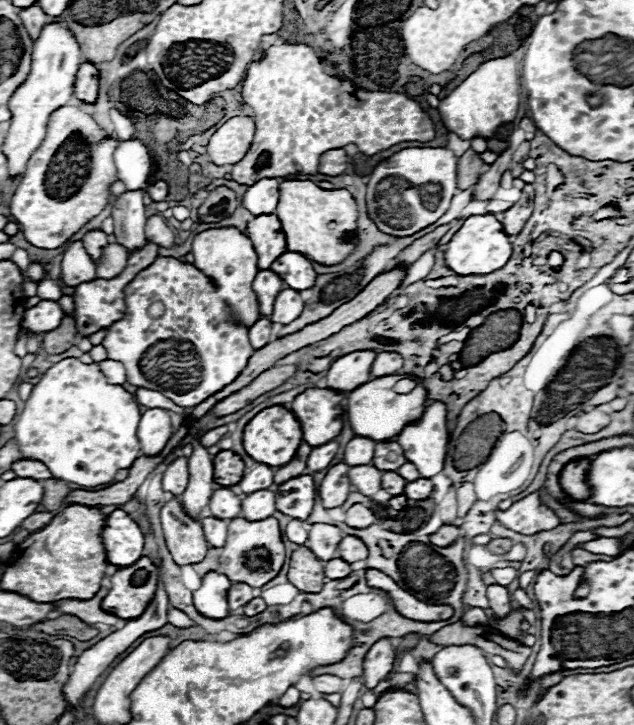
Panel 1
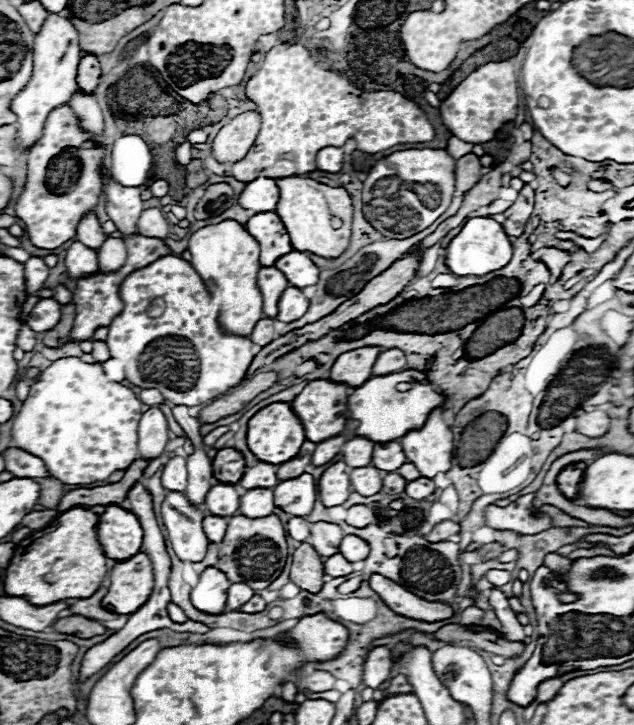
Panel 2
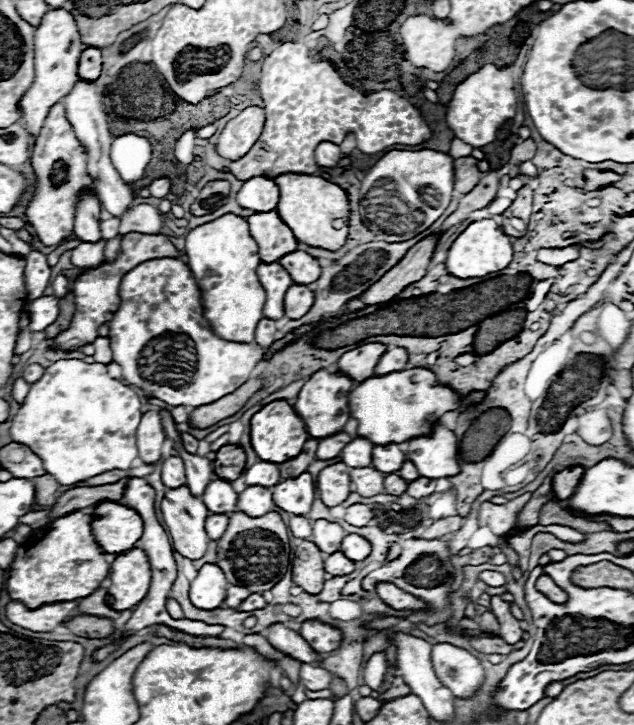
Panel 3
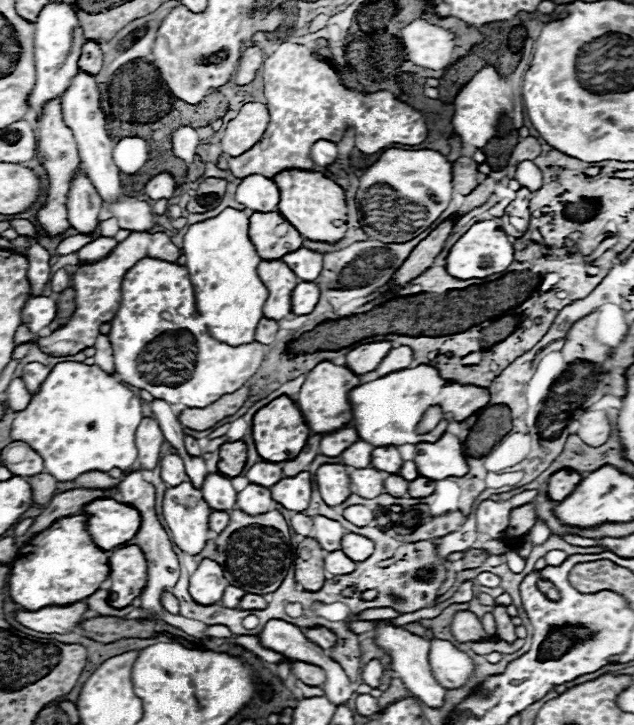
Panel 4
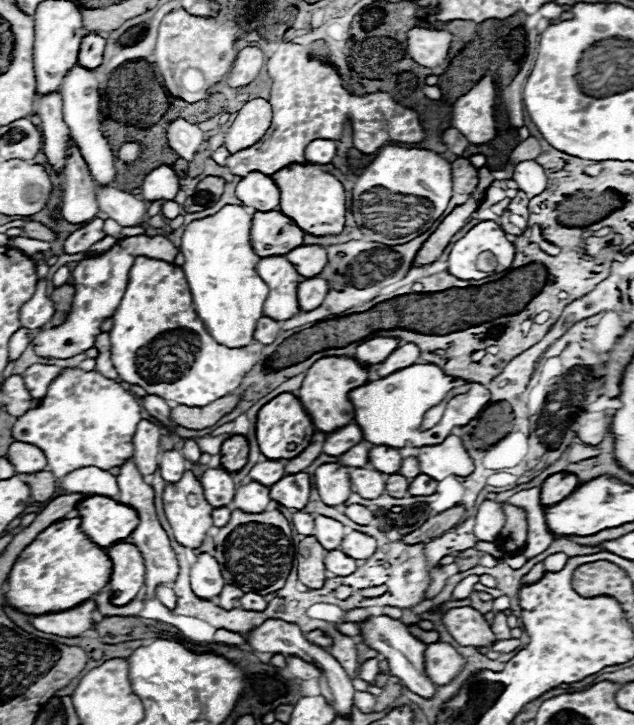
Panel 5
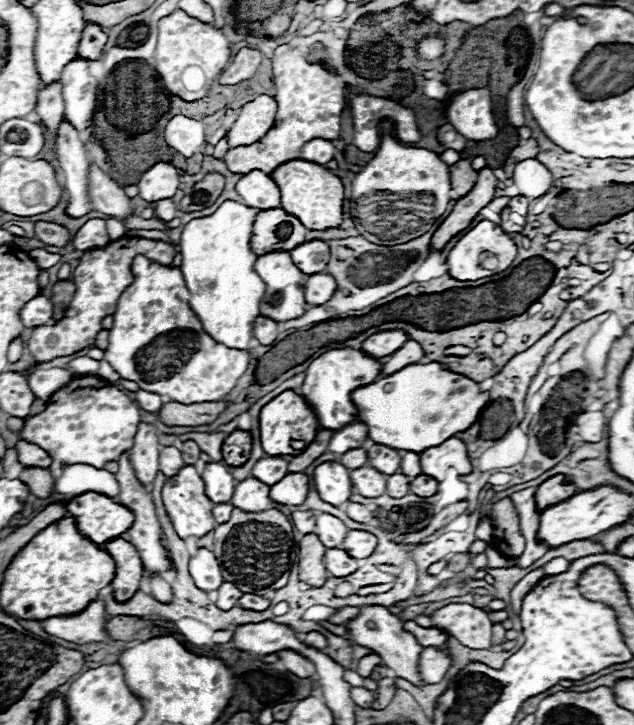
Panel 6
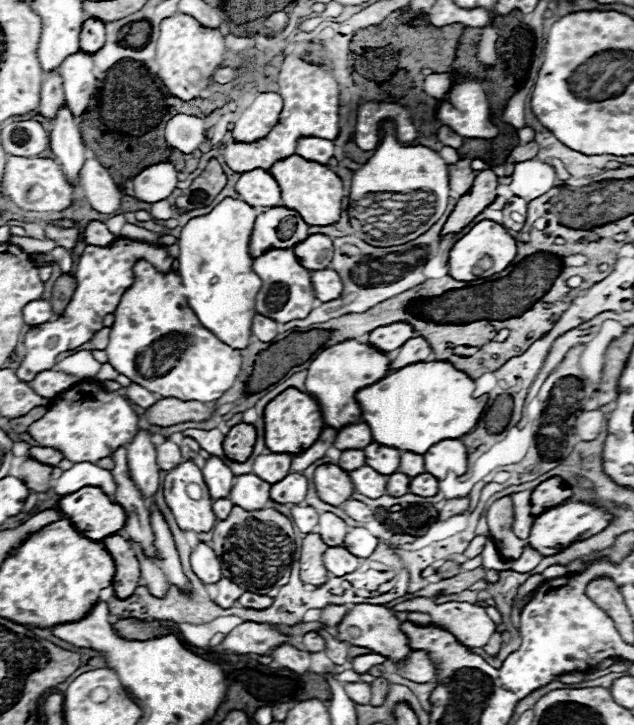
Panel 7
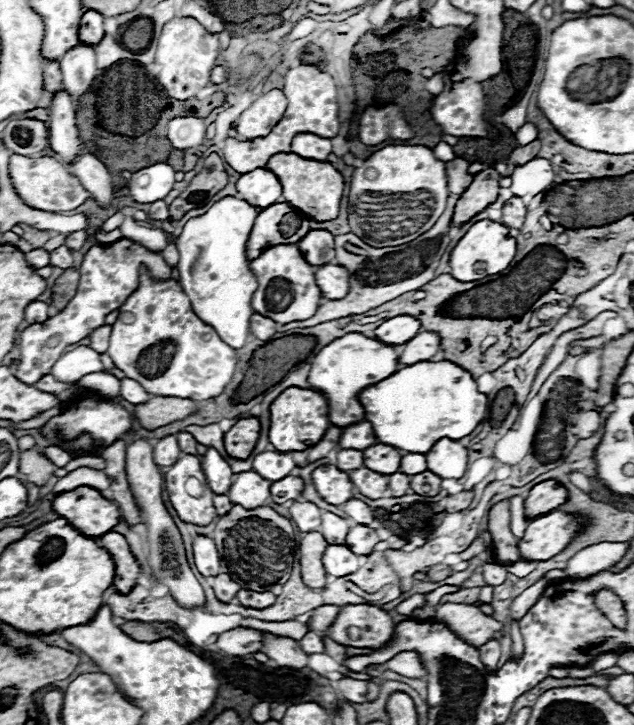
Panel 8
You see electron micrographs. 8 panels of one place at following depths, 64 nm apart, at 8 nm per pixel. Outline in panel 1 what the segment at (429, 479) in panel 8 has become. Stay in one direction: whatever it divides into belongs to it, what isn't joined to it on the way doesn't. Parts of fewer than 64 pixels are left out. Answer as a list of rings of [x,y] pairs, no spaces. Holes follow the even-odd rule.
[[[418,478],[418,480],[406,484],[406,488],[404,488],[404,496],[406,496],[406,498],[412,498],[412,500],[426,500],[426,498],[430,498],[432,488],[434,488],[434,486],[432,486],[430,480],[422,480],[422,478]]]

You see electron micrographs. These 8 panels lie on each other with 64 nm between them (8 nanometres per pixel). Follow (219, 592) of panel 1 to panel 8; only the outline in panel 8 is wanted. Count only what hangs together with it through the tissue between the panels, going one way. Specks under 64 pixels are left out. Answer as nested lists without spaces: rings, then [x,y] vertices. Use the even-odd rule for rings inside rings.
[[[198,536],[194,542],[194,566],[204,578],[220,574],[218,550],[216,550],[214,542],[206,536]]]

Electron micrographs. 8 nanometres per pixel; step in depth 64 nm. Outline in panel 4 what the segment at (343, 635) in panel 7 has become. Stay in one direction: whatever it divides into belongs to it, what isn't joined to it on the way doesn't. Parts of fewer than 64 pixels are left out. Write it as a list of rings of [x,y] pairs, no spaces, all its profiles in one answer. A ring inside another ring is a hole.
[[[380,624],[376,628],[376,644],[382,646],[384,650],[390,652],[390,668],[392,672],[406,684],[406,688],[410,690],[412,696],[420,698],[426,706],[430,708],[442,708],[444,706],[444,698],[446,698],[446,688],[442,688],[436,680],[434,674],[430,670],[430,662],[428,662],[428,652],[430,652],[430,640],[424,640],[408,630],[396,628],[392,624]]]

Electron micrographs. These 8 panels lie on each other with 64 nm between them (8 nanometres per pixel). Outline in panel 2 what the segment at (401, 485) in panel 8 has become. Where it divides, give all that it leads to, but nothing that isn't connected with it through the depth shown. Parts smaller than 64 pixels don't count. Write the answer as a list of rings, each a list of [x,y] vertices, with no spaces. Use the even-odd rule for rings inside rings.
[[[390,472],[390,474],[384,476],[384,482],[382,482],[382,484],[384,484],[384,486],[382,486],[382,492],[386,492],[386,494],[402,494],[408,482],[406,482],[402,476]]]

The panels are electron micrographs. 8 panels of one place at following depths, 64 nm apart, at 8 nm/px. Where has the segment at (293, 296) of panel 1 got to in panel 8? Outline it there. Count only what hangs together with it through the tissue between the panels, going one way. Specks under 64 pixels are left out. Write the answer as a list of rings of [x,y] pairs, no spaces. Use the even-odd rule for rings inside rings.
[[[324,264],[318,268],[316,284],[322,288],[324,300],[338,300],[348,292],[348,272],[338,264]]]

